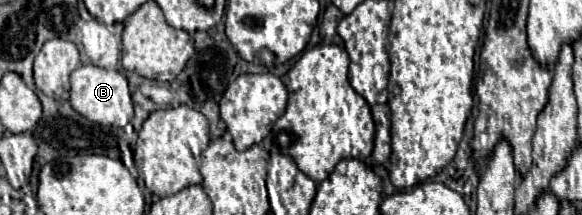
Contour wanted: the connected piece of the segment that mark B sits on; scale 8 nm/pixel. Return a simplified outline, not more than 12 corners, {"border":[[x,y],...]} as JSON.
{"border":[[94,64],[72,72],[70,104],[90,122],[126,126],[128,82]]}

